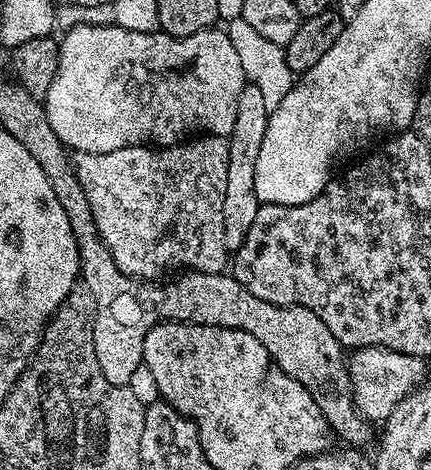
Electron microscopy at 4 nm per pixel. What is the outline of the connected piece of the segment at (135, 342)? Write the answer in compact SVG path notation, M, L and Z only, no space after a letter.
M49 132L41 137L36 148L34 158L35 162L39 162L39 166L43 166L43 170L47 174L47 182L51 182L51 190L55 190L55 198L59 198L59 206L63 206L63 210L67 214L67 222L71 222L71 230L73 237L77 239L77 259L79 261L79 276L85 280L84 291L87 293L90 300L93 302L93 341L95 342L95 358L99 362L99 370L103 374L103 378L107 378L107 382L114 386L127 386L131 382L131 374L143 363L145 355L143 354L143 346L145 345L145 336L150 330L150 327L158 322L188 322L191 324L206 324L207 326L215 326L216 328L234 328L235 330L243 330L247 334L251 334L259 343L267 350L267 354L279 366L279 370L283 370L283 374L287 374L291 378L295 378L295 382L299 382L299 386L303 386L307 390L307 394L311 394L311 398L315 398L315 406L319 406L319 410L323 414L323 418L328 422L330 429L334 433L337 432L346 440L345 444L349 446L365 446L369 440L370 421L366 420L360 412L357 411L357 401L353 394L353 384L349 380L349 365L347 363L347 352L342 344L337 341L335 334L331 334L331 330L327 330L327 322L323 322L323 318L319 318L319 314L315 314L311 310L307 310L298 304L272 304L271 302L263 302L259 298L255 298L255 294L251 294L251 290L247 290L232 274L225 272L216 272L215 274L207 274L206 272L190 272L182 271L176 277L177 284L165 284L169 282L142 282L134 280L132 276L124 276L115 266L115 262L111 258L111 254L107 250L107 246L101 240L101 235L97 232L97 227L93 221L91 214L91 206L87 202L87 194L83 194L83 186L79 182L74 165L71 160L68 160L70 153L67 151L65 144L57 134Z

